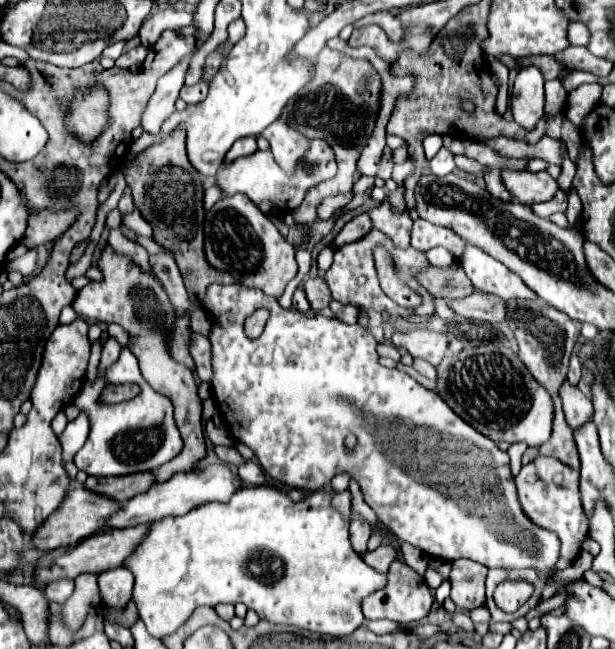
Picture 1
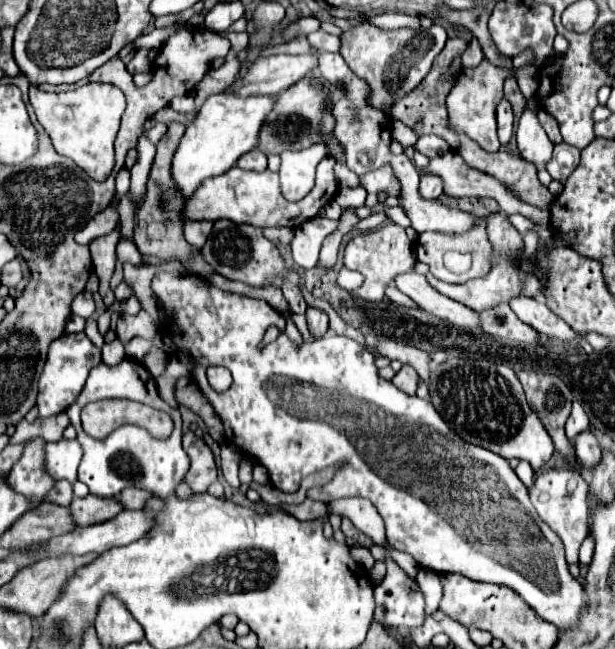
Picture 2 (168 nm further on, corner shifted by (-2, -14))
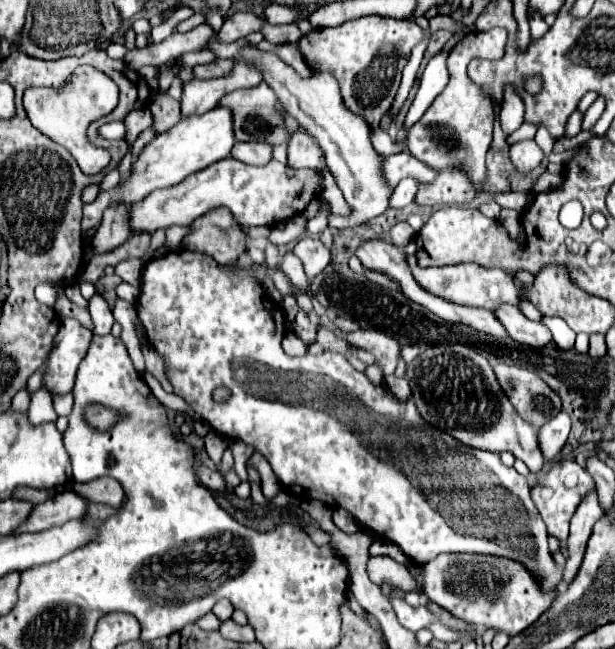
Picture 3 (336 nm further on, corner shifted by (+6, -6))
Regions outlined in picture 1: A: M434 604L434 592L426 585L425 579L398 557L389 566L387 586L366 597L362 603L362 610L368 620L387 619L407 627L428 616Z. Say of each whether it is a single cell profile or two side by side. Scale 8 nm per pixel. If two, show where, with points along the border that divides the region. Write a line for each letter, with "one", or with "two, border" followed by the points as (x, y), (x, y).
A: one

